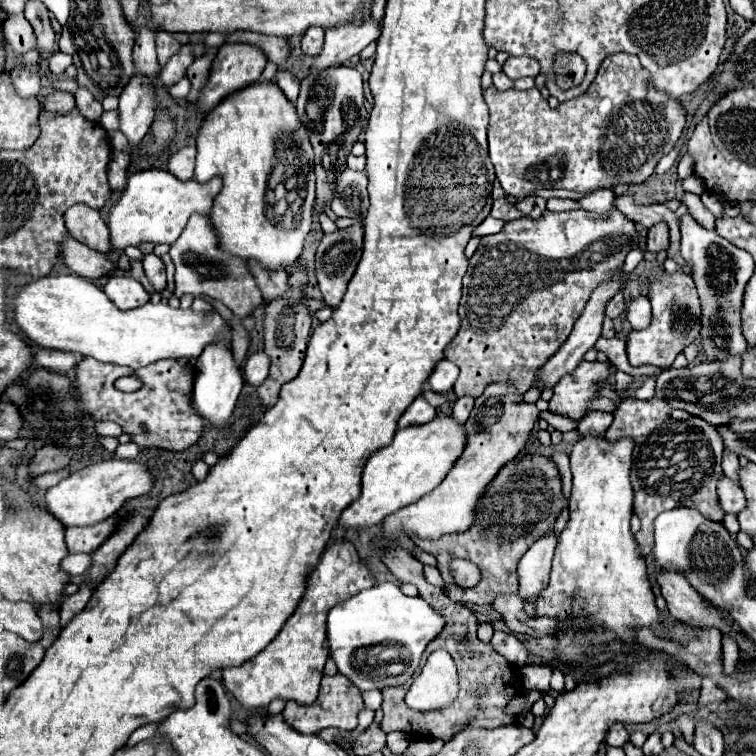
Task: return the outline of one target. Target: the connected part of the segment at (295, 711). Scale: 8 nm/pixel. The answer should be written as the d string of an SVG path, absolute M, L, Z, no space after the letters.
M335 674L335 676L323 676L319 696L313 704L291 704L291 700L289 700L285 710L283 710L283 716L285 716L287 724L293 726L295 730L299 730L303 734L317 734L323 728L355 730L357 728L357 714L363 708L365 706L363 706L363 698L361 698L359 688L351 680L347 680L347 676Z

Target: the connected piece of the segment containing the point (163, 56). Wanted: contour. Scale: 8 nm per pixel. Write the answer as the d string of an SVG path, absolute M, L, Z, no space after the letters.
M159 30L157 32L157 56L159 56L159 66L163 68L163 64L167 64L167 60L181 48L181 44L177 42L177 34L169 34Z

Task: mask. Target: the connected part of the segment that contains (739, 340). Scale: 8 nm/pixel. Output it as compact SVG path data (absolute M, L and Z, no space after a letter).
M689 214L681 216L681 256L693 270L693 280L703 302L701 314L701 348L709 360L725 360L731 354L743 354L747 342L739 328L739 310L743 290L753 276L753 258L749 252L735 248L717 236L715 230L701 228Z

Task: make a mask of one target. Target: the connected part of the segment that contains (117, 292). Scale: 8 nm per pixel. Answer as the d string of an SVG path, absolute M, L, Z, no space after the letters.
M113 276L105 284L105 294L119 310L133 310L137 306L143 306L151 300L149 292L137 282L137 280L117 280L117 278L131 278L131 276Z

